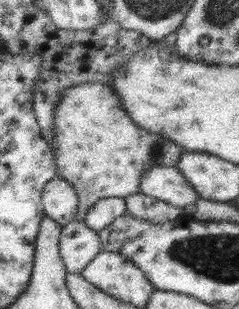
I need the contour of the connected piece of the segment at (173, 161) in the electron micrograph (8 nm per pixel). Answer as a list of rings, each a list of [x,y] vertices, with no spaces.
[[[85,82],[83,85],[69,87],[63,99],[55,109],[55,141],[51,143],[57,158],[57,176],[65,178],[77,188],[79,207],[76,219],[84,222],[89,209],[100,199],[117,196],[126,198],[128,195],[141,193],[141,177],[151,167],[176,167],[186,152],[185,147],[173,139],[141,129],[137,122],[125,110],[121,96],[115,88],[103,82]]]

